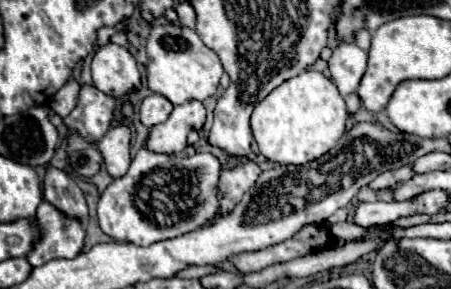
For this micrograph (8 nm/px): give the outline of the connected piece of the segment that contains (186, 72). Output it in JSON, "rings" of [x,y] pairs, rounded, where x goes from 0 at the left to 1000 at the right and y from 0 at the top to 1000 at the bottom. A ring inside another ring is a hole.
{"rings":[[[346,83],[333,104],[328,152],[328,304],[346,325],[368,332],[381,360],[408,360],[417,346],[457,346],[479,325],[488,263],[497,256],[483,187],[448,152],[435,104],[395,83]]]}

